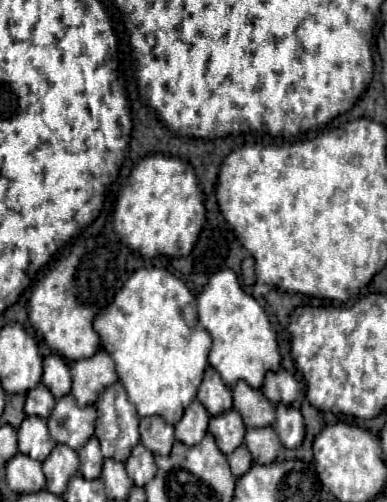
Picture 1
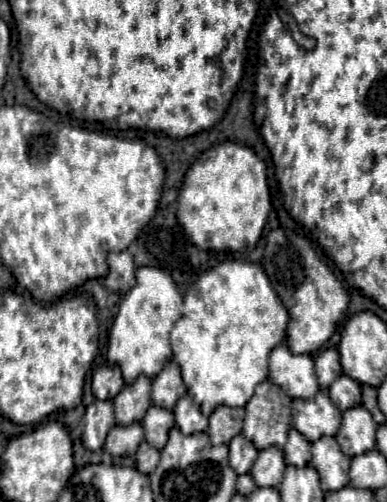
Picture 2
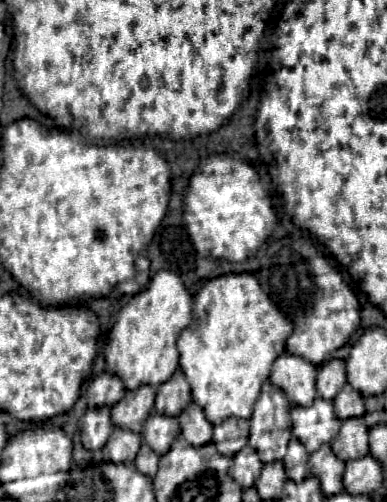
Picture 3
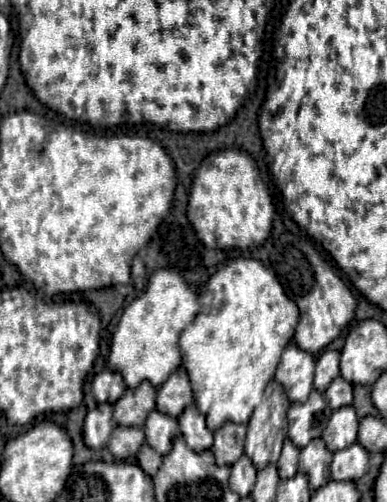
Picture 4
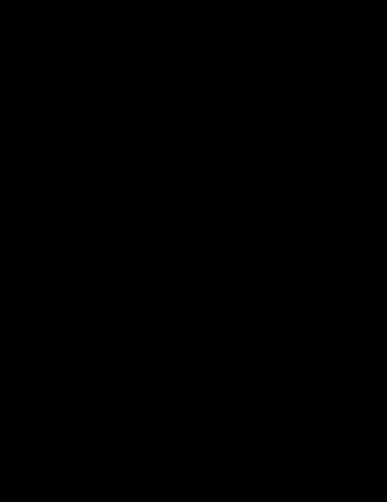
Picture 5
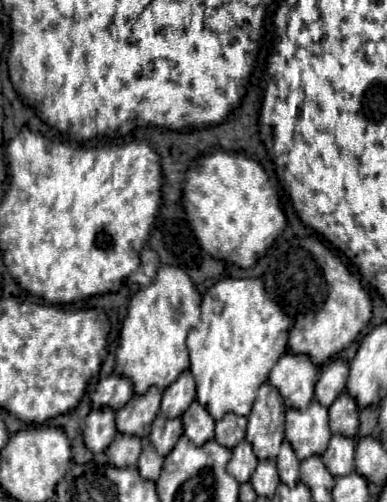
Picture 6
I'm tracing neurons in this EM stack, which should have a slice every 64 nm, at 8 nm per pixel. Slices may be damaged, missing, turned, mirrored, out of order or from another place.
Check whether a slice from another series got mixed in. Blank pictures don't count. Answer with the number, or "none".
none

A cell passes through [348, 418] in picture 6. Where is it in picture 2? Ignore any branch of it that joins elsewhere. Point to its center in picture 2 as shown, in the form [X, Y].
[345, 393]

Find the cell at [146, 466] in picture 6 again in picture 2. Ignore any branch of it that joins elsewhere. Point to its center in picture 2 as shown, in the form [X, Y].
[147, 460]

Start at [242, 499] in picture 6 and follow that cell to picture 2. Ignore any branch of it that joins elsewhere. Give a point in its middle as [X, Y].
[245, 485]

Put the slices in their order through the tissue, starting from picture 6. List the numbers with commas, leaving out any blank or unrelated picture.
6, 3, 1, 4, 2

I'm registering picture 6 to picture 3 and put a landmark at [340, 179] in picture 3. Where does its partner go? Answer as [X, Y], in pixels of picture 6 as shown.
[339, 178]

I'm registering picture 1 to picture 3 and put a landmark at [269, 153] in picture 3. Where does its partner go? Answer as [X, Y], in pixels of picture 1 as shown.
[117, 153]

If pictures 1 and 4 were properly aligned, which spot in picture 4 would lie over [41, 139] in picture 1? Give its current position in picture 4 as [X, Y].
[339, 144]

